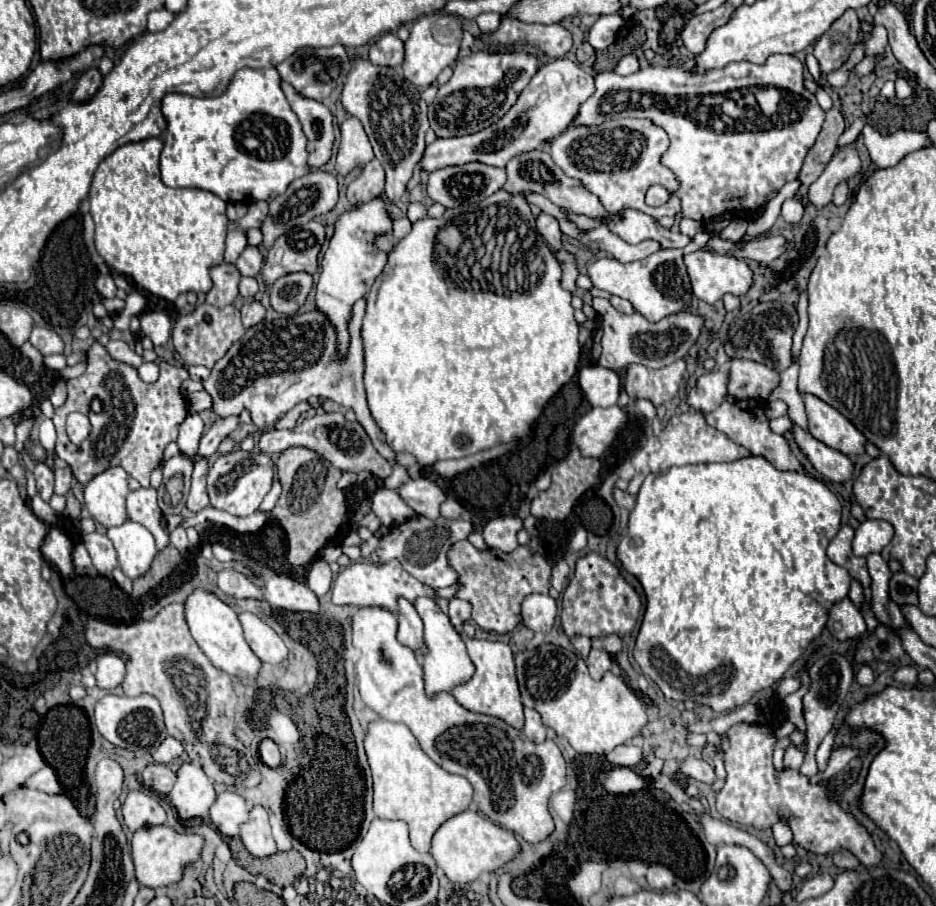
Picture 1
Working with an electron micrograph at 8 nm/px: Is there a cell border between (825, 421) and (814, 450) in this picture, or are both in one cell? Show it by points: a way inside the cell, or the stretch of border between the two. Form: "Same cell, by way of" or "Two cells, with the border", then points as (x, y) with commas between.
Two cells, with the border (807, 430), (815, 439), (825, 443), (827, 447), (852, 457)

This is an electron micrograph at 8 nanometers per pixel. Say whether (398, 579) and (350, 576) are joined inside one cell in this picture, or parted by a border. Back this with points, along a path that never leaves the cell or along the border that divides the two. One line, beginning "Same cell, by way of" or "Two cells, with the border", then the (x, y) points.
Same cell, by way of (394, 574), (384, 580)

